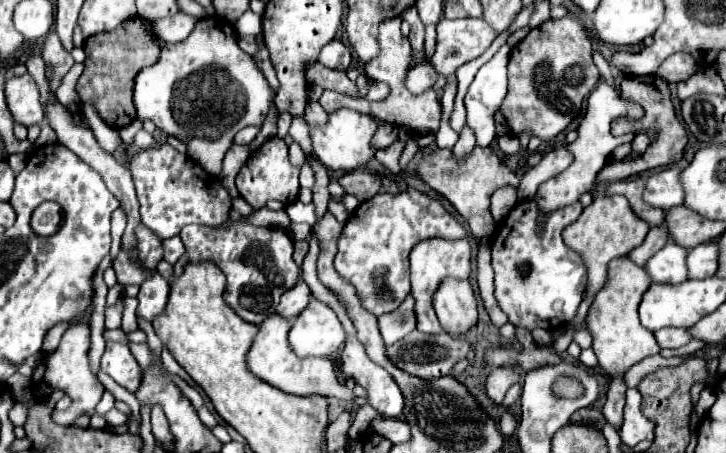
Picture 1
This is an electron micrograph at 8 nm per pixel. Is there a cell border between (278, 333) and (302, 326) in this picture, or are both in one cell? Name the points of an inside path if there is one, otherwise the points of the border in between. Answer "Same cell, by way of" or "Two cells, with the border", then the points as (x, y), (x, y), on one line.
Two cells, with the border (291, 321), (291, 328), (288, 334), (288, 340), (290, 343), (290, 348), (292, 348), (294, 354), (297, 354), (299, 357), (302, 358), (334, 358)

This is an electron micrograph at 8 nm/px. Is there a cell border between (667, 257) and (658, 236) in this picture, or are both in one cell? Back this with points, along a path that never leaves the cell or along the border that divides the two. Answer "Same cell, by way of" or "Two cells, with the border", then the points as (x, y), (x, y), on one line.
Two cells, with the border (644, 267), (644, 264), (652, 256), (654, 256), (656, 252), (659, 252), (663, 247), (665, 247), (667, 243), (670, 243), (671, 241)

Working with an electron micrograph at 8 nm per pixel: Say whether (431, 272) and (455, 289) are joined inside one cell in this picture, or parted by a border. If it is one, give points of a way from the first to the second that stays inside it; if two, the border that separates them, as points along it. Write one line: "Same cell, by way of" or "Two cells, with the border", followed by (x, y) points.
Two cells, with the border (443, 331), (433, 307), (434, 294), (445, 279), (468, 279)

